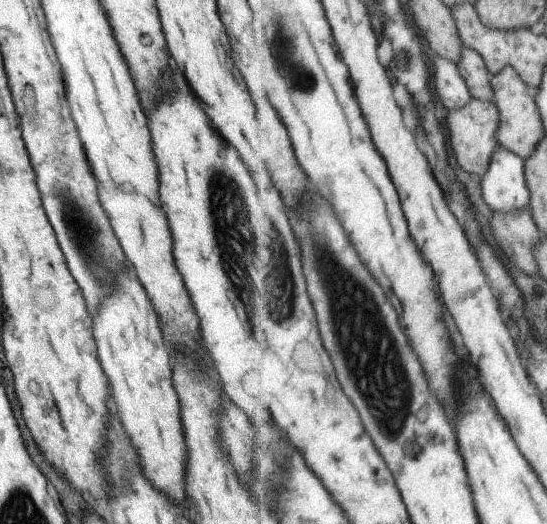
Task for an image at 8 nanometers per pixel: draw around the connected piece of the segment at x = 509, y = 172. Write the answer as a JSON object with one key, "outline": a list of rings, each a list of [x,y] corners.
{"outline":[[[502,146],[494,151],[481,180],[482,196],[491,210],[506,212],[528,208],[531,192],[525,168],[526,160],[518,153]]]}

